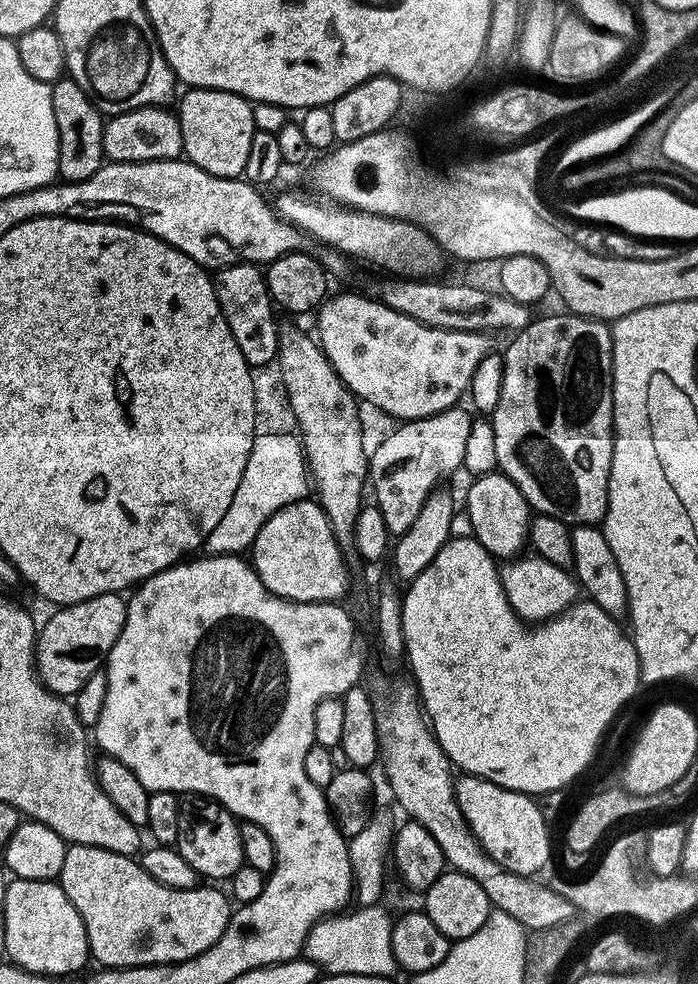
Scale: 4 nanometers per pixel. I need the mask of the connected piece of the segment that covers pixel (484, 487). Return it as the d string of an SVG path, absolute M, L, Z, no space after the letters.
M499 470L475 477L471 483L464 504L462 500L463 511L464 508L468 511L468 524L472 527L471 535L494 558L519 557L528 544L530 509L526 498L511 478Z

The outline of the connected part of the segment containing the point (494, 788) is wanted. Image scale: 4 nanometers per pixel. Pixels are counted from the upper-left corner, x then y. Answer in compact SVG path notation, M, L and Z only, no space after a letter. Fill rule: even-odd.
M460 774L455 777L456 801L464 820L488 856L507 871L531 877L548 860L552 844L548 841L548 824L544 812L527 792L515 792L498 786L485 776Z

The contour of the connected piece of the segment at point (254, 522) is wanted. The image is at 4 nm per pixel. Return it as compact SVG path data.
M262 434L256 436L252 443L252 453L246 462L246 470L242 470L242 478L234 490L234 498L230 498L230 506L226 506L226 514L218 518L214 530L207 533L206 548L213 556L235 556L244 554L251 549L256 541L258 530L264 525L275 512L282 510L288 504L296 500L305 499L310 492L310 473L306 467L304 458L304 446L299 435L286 434Z

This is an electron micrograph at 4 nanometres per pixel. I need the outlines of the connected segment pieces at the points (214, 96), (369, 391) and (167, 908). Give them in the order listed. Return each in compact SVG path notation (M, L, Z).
M191 88L185 93L179 97L180 106L176 108L185 157L215 177L239 179L244 173L250 144L256 131L253 103L244 96L217 88Z
M344 292L333 300L325 299L314 316L315 339L340 381L357 401L364 403L365 400L381 408L386 415L393 416L396 422L425 420L428 416L457 407L461 403L460 395L463 397L467 393L468 384L474 378L474 370L478 370L478 362L489 355L488 336L483 331L460 332L458 329L431 328L368 296Z
M68 844L58 883L66 898L74 902L86 926L91 959L105 968L137 968L189 960L210 950L228 925L230 900L216 889L219 887L178 890L162 886L133 857L94 846Z

